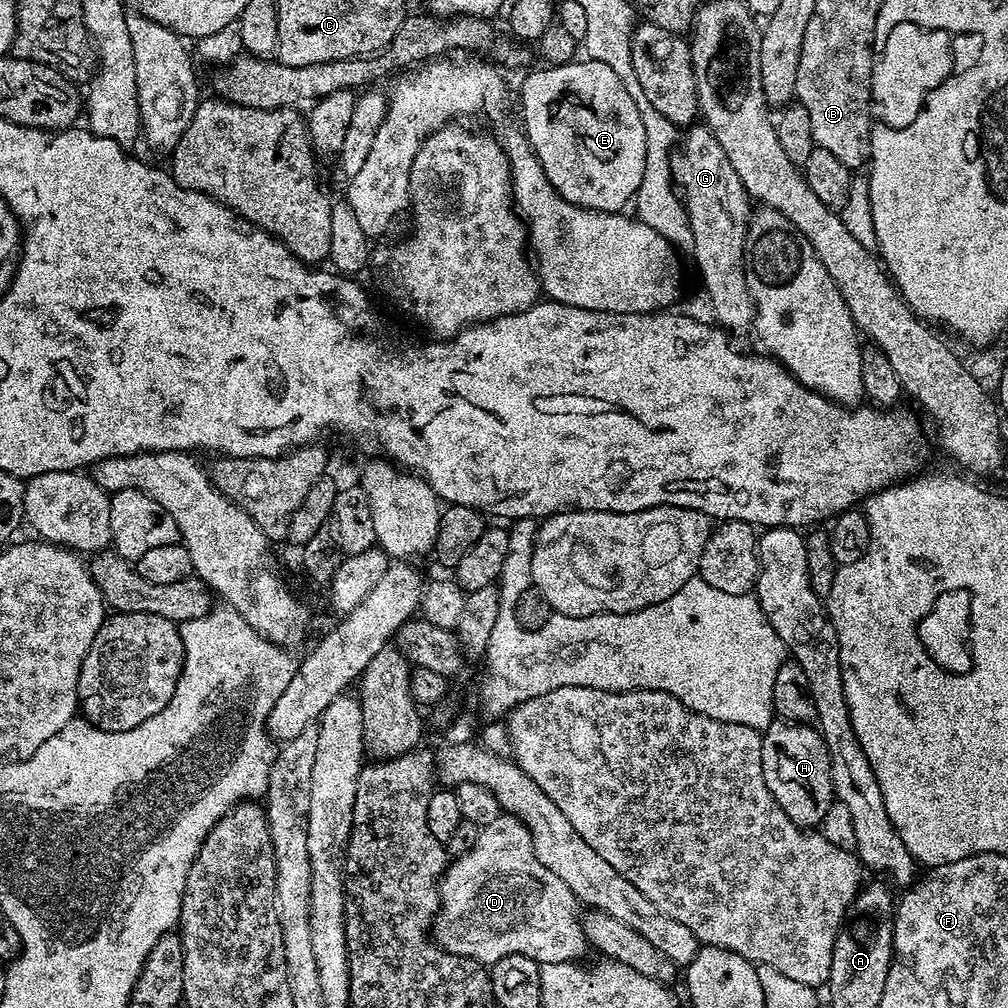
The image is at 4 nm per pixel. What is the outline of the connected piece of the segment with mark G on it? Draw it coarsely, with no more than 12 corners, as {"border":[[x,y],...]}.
{"border":[[706,126],[672,178],[690,255],[729,333],[756,322],[744,273],[750,197]]}

